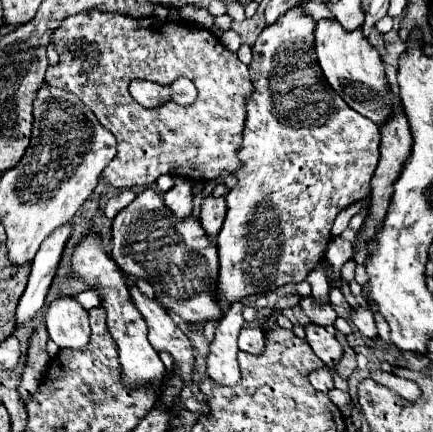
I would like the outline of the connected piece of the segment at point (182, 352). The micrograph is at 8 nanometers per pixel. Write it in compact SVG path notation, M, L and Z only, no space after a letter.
M126 276L126 286L134 306L140 310L142 318L148 324L150 344L158 352L166 350L172 354L176 364L176 374L188 384L192 380L196 348L192 346L188 336L180 330L180 326L172 320L172 316L166 312L166 308L162 308L154 298L148 298L138 290L134 278Z

